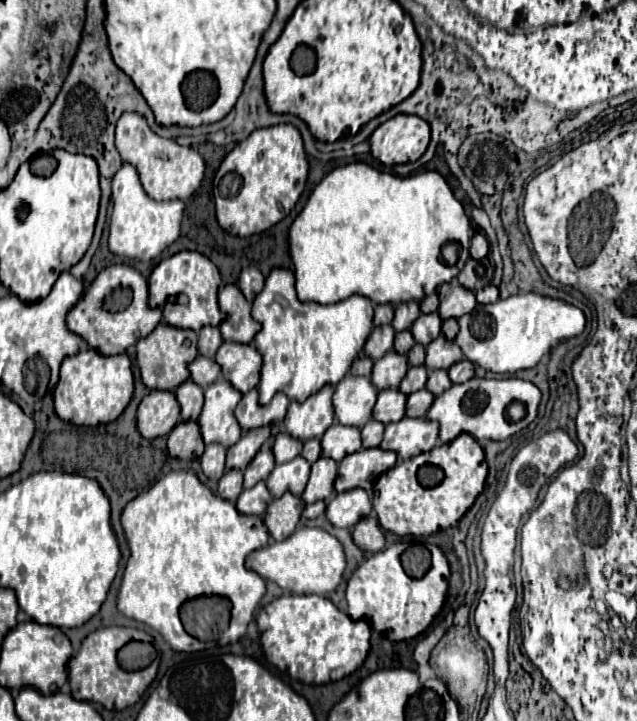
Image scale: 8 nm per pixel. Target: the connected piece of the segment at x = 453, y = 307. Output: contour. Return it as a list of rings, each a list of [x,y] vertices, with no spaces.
[[[456,279],[450,281],[450,283],[444,283],[444,285],[438,289],[438,297],[440,297],[438,313],[440,313],[440,317],[442,317],[444,321],[450,319],[450,317],[458,319],[458,317],[470,313],[470,311],[476,307],[474,293],[468,291],[466,287],[462,287]]]

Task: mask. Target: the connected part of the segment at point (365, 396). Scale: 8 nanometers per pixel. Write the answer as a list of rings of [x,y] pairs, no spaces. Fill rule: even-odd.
[[[346,375],[334,389],[332,405],[338,423],[362,429],[372,417],[372,409],[378,397],[370,377]]]

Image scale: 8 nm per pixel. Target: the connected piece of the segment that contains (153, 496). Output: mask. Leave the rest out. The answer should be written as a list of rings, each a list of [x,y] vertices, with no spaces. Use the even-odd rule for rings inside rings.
[[[172,471],[154,487],[140,493],[136,499],[132,499],[132,503],[128,503],[122,523],[132,553],[118,593],[118,611],[162,633],[162,637],[174,651],[190,651],[190,635],[184,631],[178,613],[180,605],[200,595],[224,595],[232,601],[232,619],[230,631],[224,632],[219,643],[222,646],[236,643],[246,633],[246,627],[252,621],[262,595],[266,593],[264,579],[244,567],[244,559],[250,551],[268,545],[270,535],[264,527],[262,517],[242,515],[234,507],[234,503],[216,497],[204,483],[200,483],[194,471]]]

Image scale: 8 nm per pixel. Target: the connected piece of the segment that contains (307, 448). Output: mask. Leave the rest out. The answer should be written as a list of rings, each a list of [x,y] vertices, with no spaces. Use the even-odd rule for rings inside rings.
[[[308,439],[304,443],[304,451],[302,451],[302,457],[308,459],[308,463],[314,463],[322,453],[322,447],[320,447],[320,439]]]

